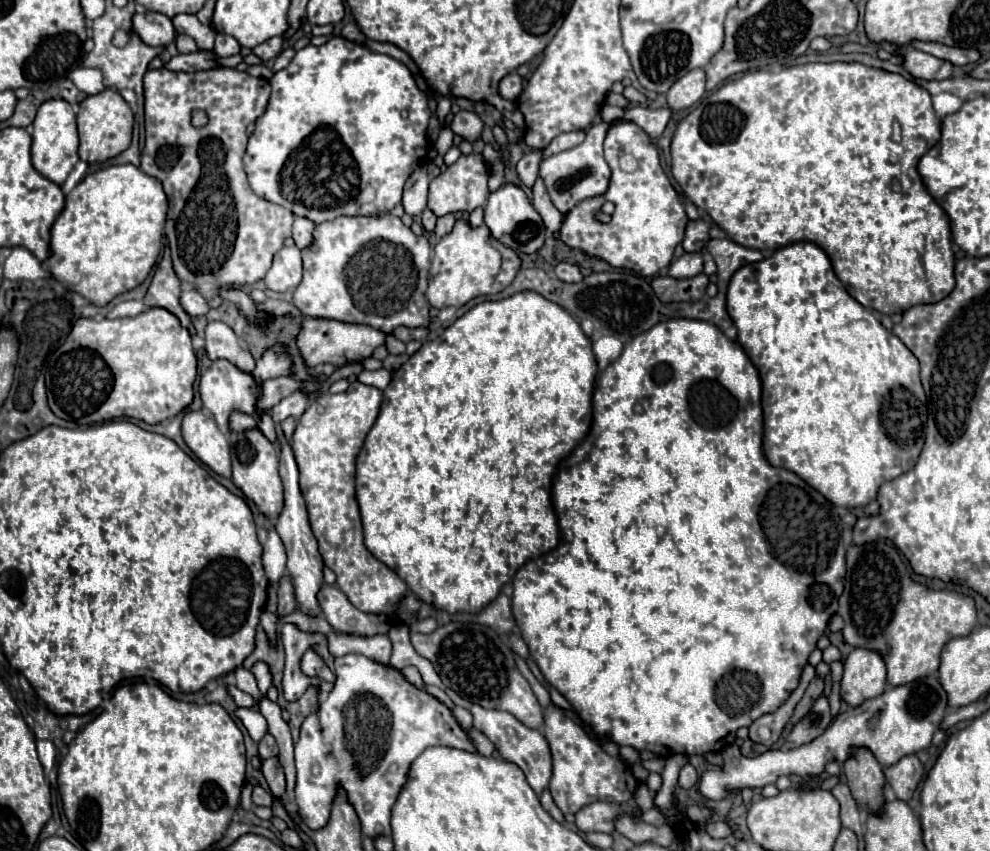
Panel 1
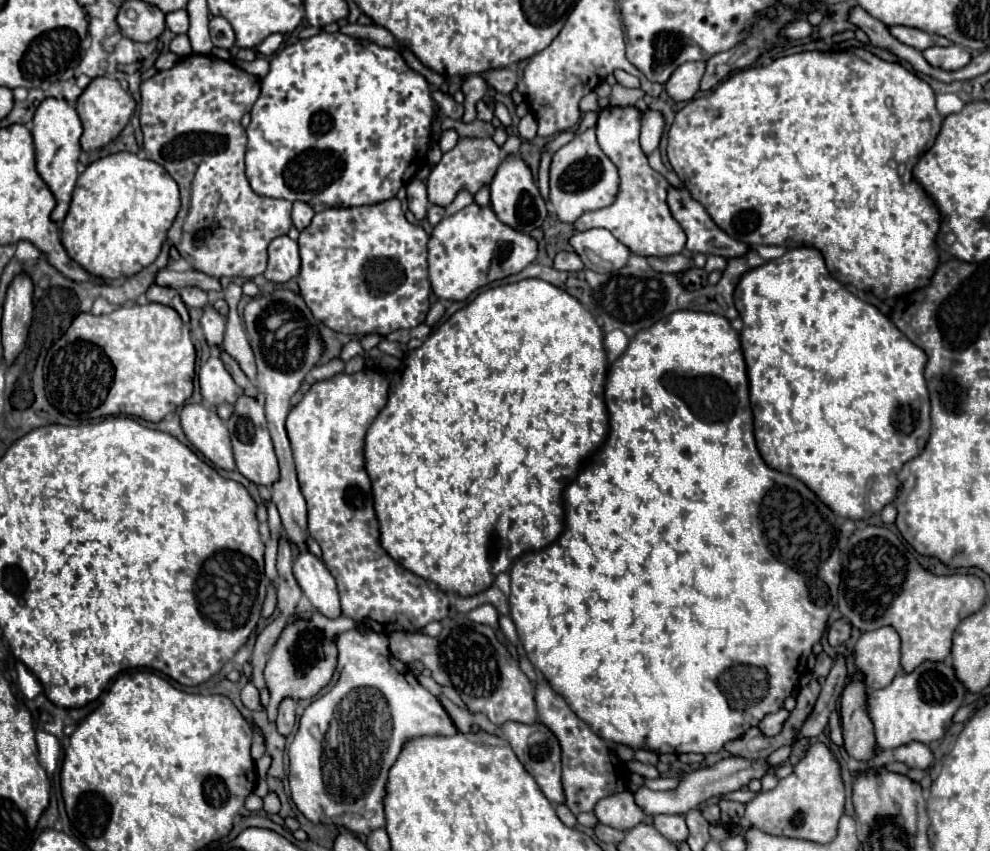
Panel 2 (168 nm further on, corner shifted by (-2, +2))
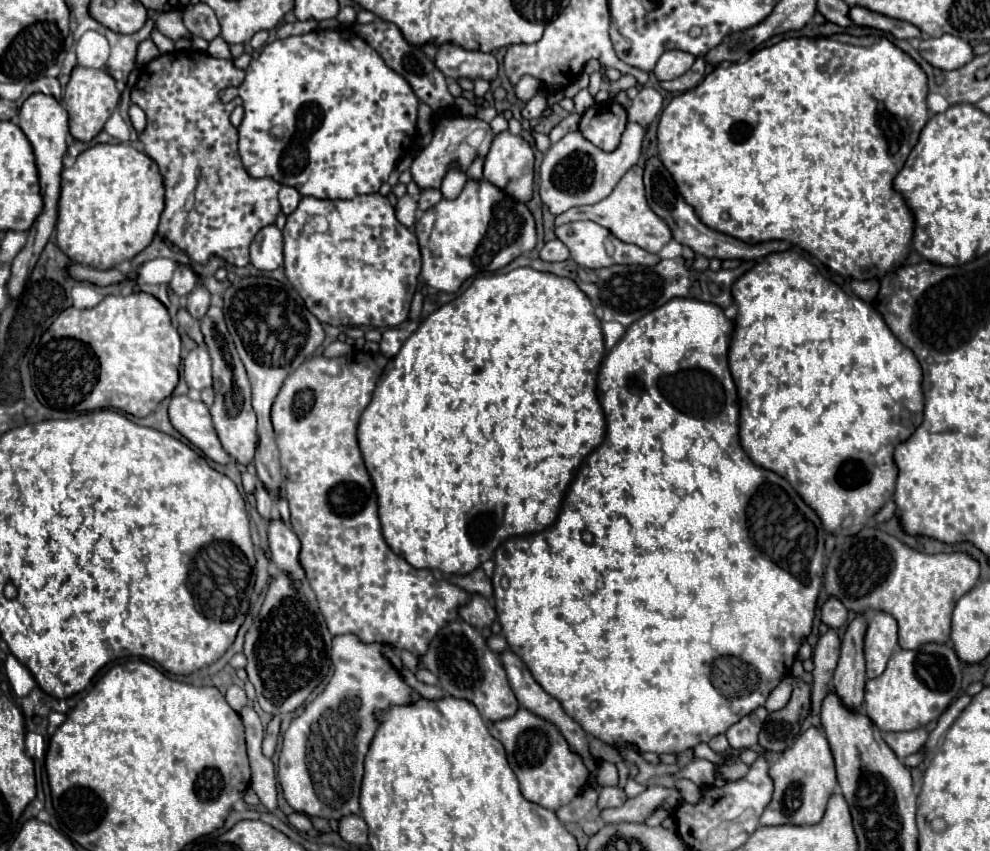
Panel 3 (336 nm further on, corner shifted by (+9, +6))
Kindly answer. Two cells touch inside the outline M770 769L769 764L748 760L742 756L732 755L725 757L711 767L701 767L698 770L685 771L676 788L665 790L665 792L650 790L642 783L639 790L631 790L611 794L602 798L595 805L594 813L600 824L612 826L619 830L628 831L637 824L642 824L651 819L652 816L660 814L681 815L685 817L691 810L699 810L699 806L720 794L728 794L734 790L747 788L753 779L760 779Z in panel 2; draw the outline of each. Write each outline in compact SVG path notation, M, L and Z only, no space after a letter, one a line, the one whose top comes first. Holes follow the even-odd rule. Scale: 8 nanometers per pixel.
M732 755L721 759L714 766L701 767L694 771L685 771L676 788L665 790L665 792L656 792L641 783L639 784L639 790L635 789L633 793L637 806L645 811L649 819L652 816L660 814L681 815L685 817L687 812L699 810L699 806L705 800L709 800L720 794L728 794L728 792L734 792L734 790L747 788L751 780L760 779L768 769L770 769L769 764L765 762L748 760L742 756Z
M633 790L611 794L595 805L594 813L600 824L628 831L649 820L645 811L637 806Z

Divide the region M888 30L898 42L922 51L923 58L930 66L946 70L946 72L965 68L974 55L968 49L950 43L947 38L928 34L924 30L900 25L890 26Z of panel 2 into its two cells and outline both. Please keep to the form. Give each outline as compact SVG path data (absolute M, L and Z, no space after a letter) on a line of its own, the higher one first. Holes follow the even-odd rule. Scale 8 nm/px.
M890 26L889 33L898 42L911 46L916 50L923 51L930 46L950 46L949 40L936 34L928 34L924 30L910 28L907 26Z
M950 43L950 46L930 46L922 51L922 55L933 68L953 72L965 68L974 54L958 44Z

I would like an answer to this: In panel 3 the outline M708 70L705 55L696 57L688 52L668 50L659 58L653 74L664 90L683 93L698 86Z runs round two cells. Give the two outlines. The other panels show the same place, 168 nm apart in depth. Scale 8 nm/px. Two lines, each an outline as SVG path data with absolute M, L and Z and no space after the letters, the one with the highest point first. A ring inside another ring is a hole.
M668 50L662 54L654 68L654 73L659 82L666 82L686 74L696 56L680 50Z
M705 55L696 57L696 61L690 67L690 70L674 80L659 82L661 87L669 92L683 93L698 86L704 79L709 66L705 60Z

